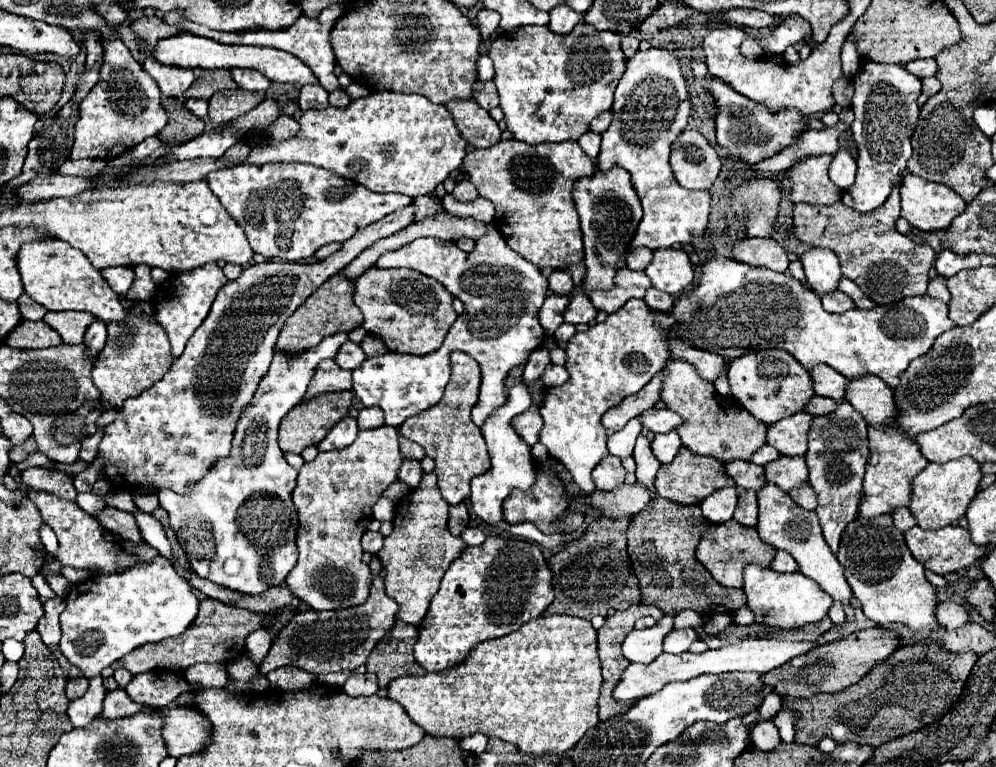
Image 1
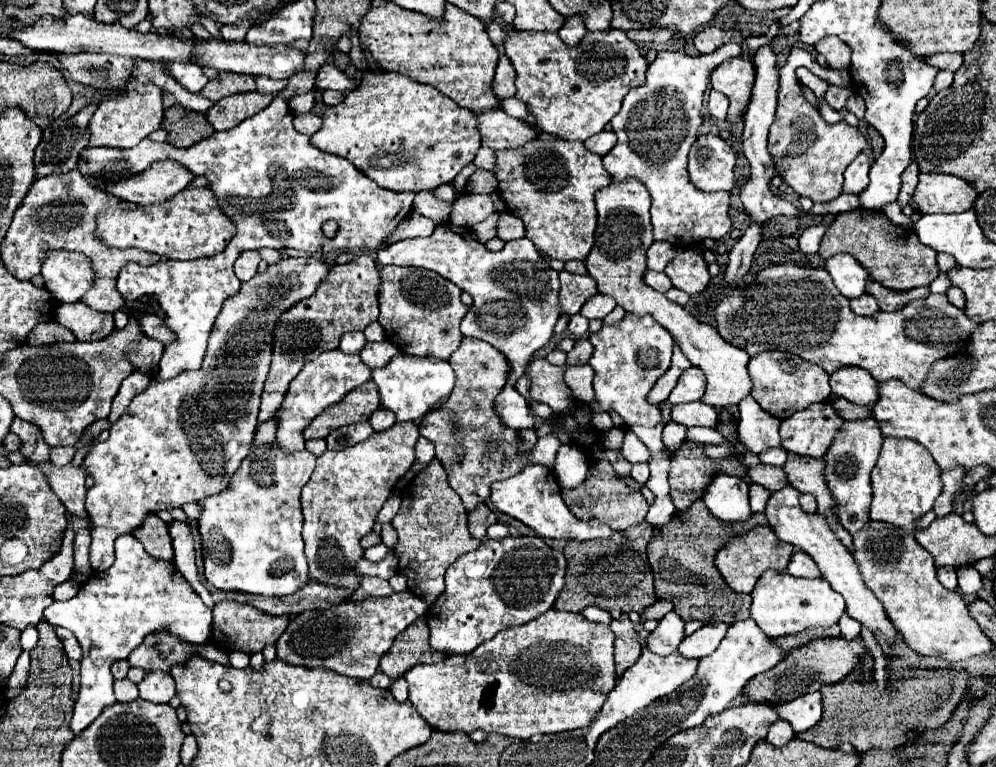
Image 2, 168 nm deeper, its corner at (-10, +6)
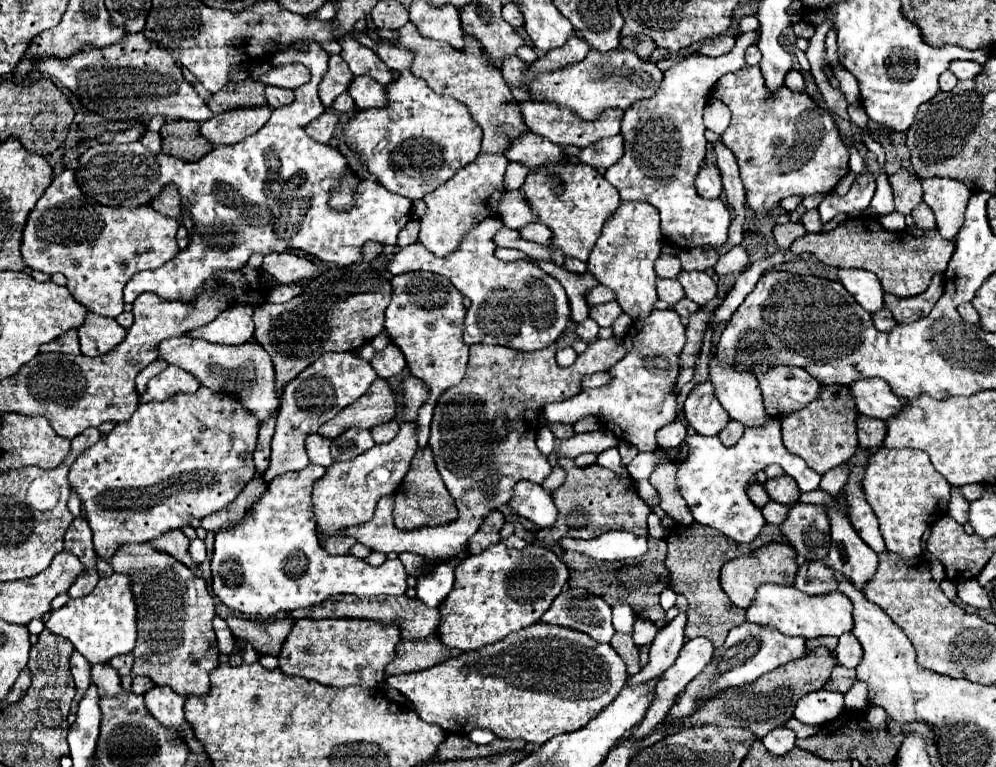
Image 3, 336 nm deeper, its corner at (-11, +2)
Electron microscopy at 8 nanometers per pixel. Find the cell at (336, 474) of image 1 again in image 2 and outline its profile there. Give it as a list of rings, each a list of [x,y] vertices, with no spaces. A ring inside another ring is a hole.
[[[403,421],[383,433],[373,433],[367,441],[357,443],[355,447],[325,451],[317,459],[317,467],[301,493],[305,555],[309,559],[309,573],[313,581],[359,589],[361,577],[353,571],[357,559],[363,555],[359,541],[373,529],[375,515],[393,491],[393,485],[413,465],[417,439],[417,423]]]

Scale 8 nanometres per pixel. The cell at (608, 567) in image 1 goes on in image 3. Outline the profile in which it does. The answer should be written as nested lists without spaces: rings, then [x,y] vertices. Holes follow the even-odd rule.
[[[648,537],[648,553],[644,555],[644,563],[592,561],[592,557],[584,557],[582,553],[572,553],[572,551],[564,551],[562,561],[570,569],[568,587],[584,587],[594,597],[602,597],[610,607],[614,607],[616,603],[628,603],[636,613],[636,617],[648,619],[660,629],[666,625],[664,609],[660,607],[660,601],[658,601],[660,593],[668,585],[668,571],[664,567],[664,557],[666,557],[666,541]]]

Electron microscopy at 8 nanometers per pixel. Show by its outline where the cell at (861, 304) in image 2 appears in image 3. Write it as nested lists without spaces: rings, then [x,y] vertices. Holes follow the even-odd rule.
[[[886,307],[880,309],[880,313],[872,313],[872,321],[874,321],[874,327],[878,331],[890,331],[896,325],[892,319],[892,313]]]

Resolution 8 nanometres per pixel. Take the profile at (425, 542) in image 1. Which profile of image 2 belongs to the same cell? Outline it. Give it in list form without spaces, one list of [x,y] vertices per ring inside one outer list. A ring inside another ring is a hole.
[[[433,459],[431,465],[419,471],[409,483],[403,493],[401,509],[393,519],[393,527],[399,535],[399,541],[393,547],[395,555],[399,557],[399,573],[407,575],[409,589],[417,597],[423,597],[427,605],[431,605],[443,593],[443,577],[447,567],[463,553],[469,553],[481,545],[481,541],[475,541],[467,529],[467,509],[463,507],[459,495],[449,487],[439,459]]]

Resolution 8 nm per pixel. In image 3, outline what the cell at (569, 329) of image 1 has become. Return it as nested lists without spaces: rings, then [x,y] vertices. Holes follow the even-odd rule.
[[[588,317],[586,321],[578,323],[578,327],[576,327],[576,335],[578,335],[582,341],[590,343],[590,341],[594,341],[594,339],[596,339],[598,329],[600,329],[600,327],[598,327],[598,323],[596,323],[596,321],[592,321],[592,319]]]

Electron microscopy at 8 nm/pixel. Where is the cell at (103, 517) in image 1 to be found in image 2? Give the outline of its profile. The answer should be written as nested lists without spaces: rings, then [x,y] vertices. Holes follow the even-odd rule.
[[[157,515],[147,517],[147,521],[143,521],[143,529],[135,529],[135,537],[143,543],[145,551],[151,557],[173,561],[173,545],[171,545],[169,527]]]

